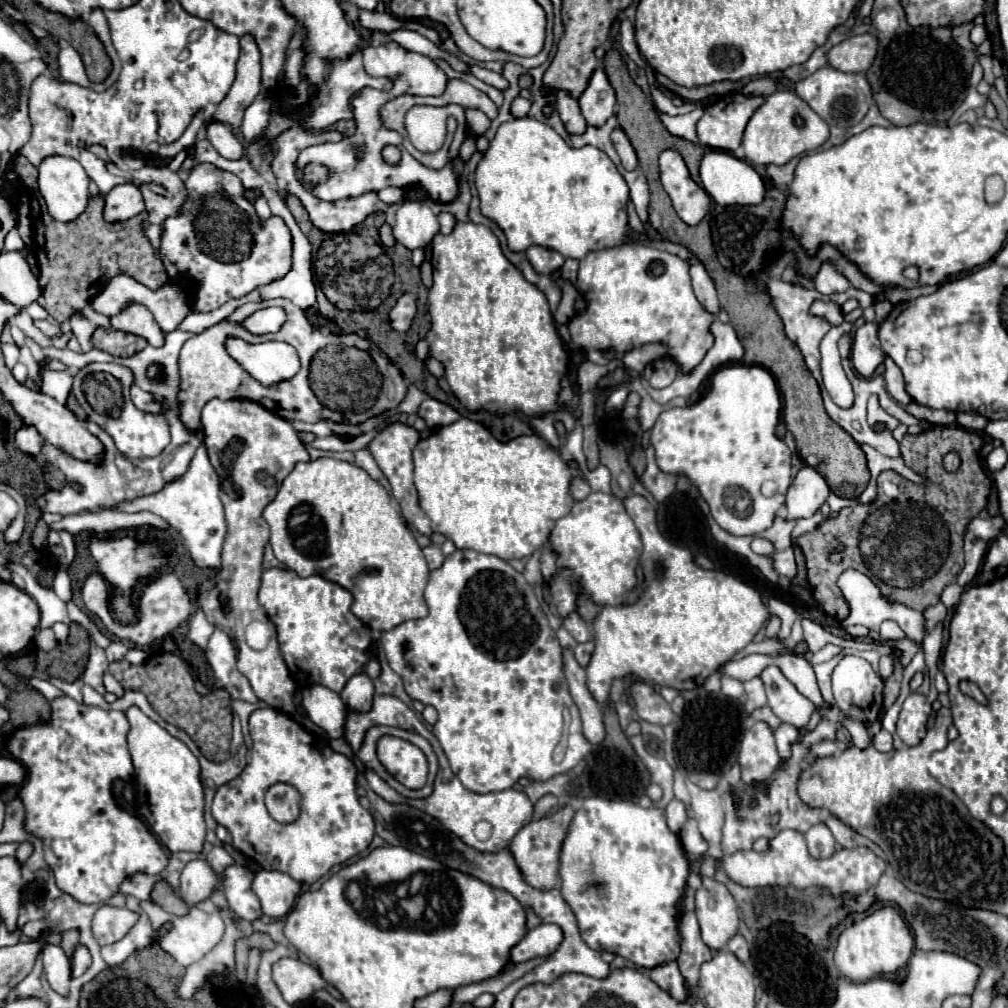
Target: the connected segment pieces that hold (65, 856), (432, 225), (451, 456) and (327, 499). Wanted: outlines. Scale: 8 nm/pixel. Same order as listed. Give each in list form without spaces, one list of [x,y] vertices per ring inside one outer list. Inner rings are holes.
[[[61,696],[51,702],[51,720],[17,730],[9,738],[9,752],[27,768],[27,780],[19,792],[27,808],[27,832],[43,840],[45,862],[51,866],[57,886],[83,904],[105,902],[119,892],[119,884],[135,874],[161,874],[169,862],[163,846],[133,814],[121,810],[111,794],[111,782],[117,776],[133,776],[133,764],[127,750],[129,720],[123,712],[77,704]]]
[[[403,202],[399,206],[393,226],[393,236],[399,244],[409,250],[425,248],[435,234],[439,234],[439,222],[425,202]]]
[[[461,418],[461,420],[457,420],[457,422],[449,424],[449,426],[443,426],[443,428],[439,428],[439,430],[435,430],[431,436],[421,438],[421,440],[417,442],[417,446],[413,448],[413,464],[415,464],[413,484],[415,484],[417,494],[419,494],[419,506],[421,506],[421,510],[425,512],[425,516],[431,520],[431,530],[443,534],[445,538],[449,538],[449,540],[455,544],[455,548],[459,548],[459,550],[469,548],[469,550],[475,550],[475,552],[499,556],[499,558],[503,558],[503,560],[513,560],[513,558],[531,556],[535,550],[543,548],[543,546],[549,542],[553,524],[555,524],[561,516],[567,516],[567,514],[569,514],[569,508],[573,508],[573,504],[575,504],[573,498],[571,498],[571,492],[569,492],[571,478],[573,478],[571,468],[561,460],[559,454],[551,452],[551,448],[549,448],[539,436],[535,436],[535,434],[517,436],[517,438],[513,438],[513,440],[499,442],[485,424],[475,422],[475,420],[469,420],[469,418]]]
[[[335,458],[299,462],[283,480],[275,500],[263,510],[263,518],[271,528],[269,542],[275,558],[301,578],[317,574],[349,590],[353,594],[351,612],[373,632],[391,630],[397,624],[429,614],[423,598],[425,584],[429,582],[429,568],[423,552],[409,532],[399,508],[393,506],[389,492],[359,466]]]

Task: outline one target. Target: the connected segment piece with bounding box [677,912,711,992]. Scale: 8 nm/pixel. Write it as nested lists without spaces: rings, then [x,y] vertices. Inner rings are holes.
[[[685,912],[679,920],[679,936],[681,936],[681,954],[677,958],[681,974],[689,984],[691,992],[697,992],[699,966],[711,958],[711,948],[701,940],[699,924],[693,912]]]

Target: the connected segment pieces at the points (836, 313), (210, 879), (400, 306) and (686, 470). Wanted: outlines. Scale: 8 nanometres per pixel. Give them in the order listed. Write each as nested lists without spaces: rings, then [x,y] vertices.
[[[815,300],[813,306],[811,306],[811,314],[817,314],[817,316],[823,316],[825,320],[829,320],[833,326],[841,324],[843,322],[843,312],[841,312],[841,306],[835,304],[835,302],[823,302],[823,300]]]
[[[193,860],[181,872],[179,896],[183,898],[185,904],[195,906],[211,896],[215,884],[217,884],[217,874],[211,868],[211,864],[207,860]]]
[[[405,294],[391,308],[389,320],[395,330],[409,330],[413,316],[415,316],[415,298],[411,294]]]
[[[731,364],[731,366],[723,366],[719,368],[715,374],[713,374],[713,380],[711,380],[711,390],[707,392],[707,396],[703,400],[699,400],[697,404],[691,404],[691,406],[685,406],[685,408],[669,408],[665,412],[661,412],[661,416],[657,418],[657,422],[653,424],[651,428],[651,446],[655,448],[655,458],[657,458],[657,466],[665,472],[665,474],[673,474],[673,476],[679,476],[679,474],[685,474],[691,484],[695,484],[703,496],[703,500],[709,504],[711,508],[711,516],[715,518],[715,522],[735,534],[735,536],[755,536],[757,532],[763,532],[765,528],[769,528],[779,512],[779,508],[785,504],[785,494],[787,494],[787,488],[791,484],[791,450],[787,448],[787,444],[783,442],[781,438],[775,436],[775,428],[779,423],[779,414],[781,414],[781,394],[779,394],[779,388],[771,376],[769,370],[765,370],[763,366],[749,366],[749,364]]]

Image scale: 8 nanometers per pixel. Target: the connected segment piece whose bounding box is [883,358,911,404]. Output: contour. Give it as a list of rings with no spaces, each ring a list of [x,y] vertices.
[[[885,358],[885,384],[887,384],[887,392],[899,402],[899,404],[907,404],[911,402],[911,396],[905,392],[903,388],[903,374],[901,368],[897,368],[897,364],[891,358]]]

